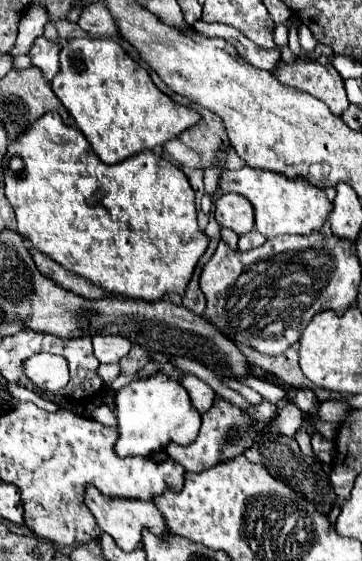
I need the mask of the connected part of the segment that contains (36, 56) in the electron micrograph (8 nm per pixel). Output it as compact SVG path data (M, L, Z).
M38 37L34 47L30 49L30 57L32 57L32 65L42 69L44 77L48 81L54 79L54 75L58 73L58 55L60 55L62 45L58 41L50 41L46 37Z

